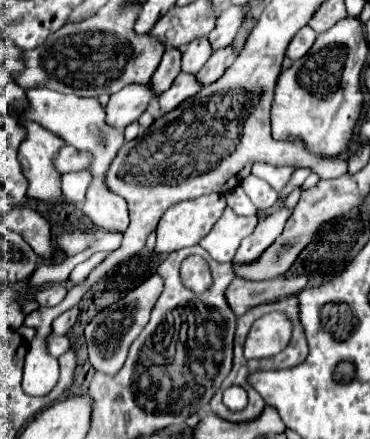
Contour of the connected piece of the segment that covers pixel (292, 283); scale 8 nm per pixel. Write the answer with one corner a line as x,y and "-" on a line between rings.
308,275
276,277
270,281
248,281
248,279
236,277
226,289
226,301
230,309
236,313
236,317
240,317
248,309
260,303
272,303
278,297
300,293
306,283
308,283

